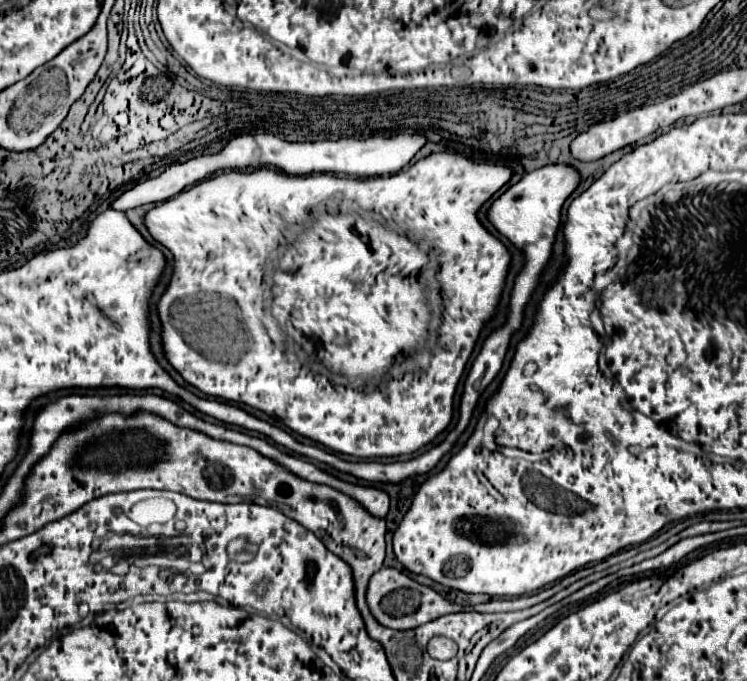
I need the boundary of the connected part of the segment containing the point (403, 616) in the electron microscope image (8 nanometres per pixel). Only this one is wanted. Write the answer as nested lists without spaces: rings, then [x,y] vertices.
[[[382,567],[370,577],[368,589],[366,589],[366,601],[368,601],[370,613],[374,615],[374,619],[380,625],[384,625],[388,629],[396,629],[396,631],[414,629],[428,621],[434,621],[446,613],[462,611],[460,605],[446,601],[434,589],[416,583],[414,579],[410,579],[408,575],[404,575],[402,571],[398,571],[394,567]]]

